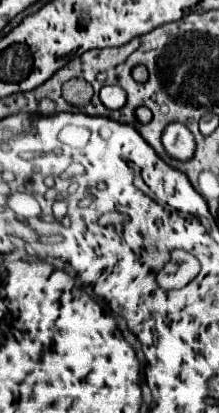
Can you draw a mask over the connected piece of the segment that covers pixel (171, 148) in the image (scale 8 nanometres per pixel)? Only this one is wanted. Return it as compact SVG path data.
M169 122L163 130L163 146L165 152L179 162L191 160L195 152L195 136L189 132L189 128L183 122Z

